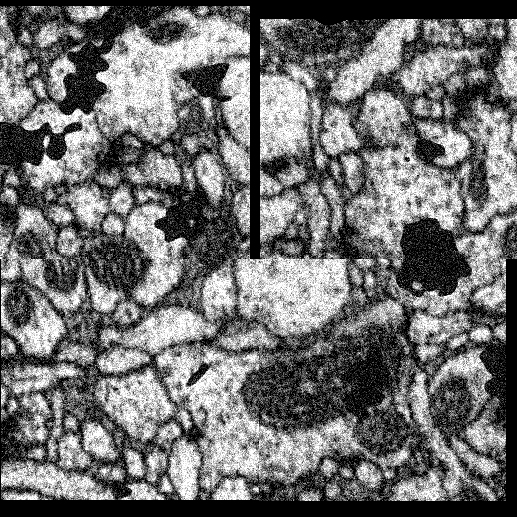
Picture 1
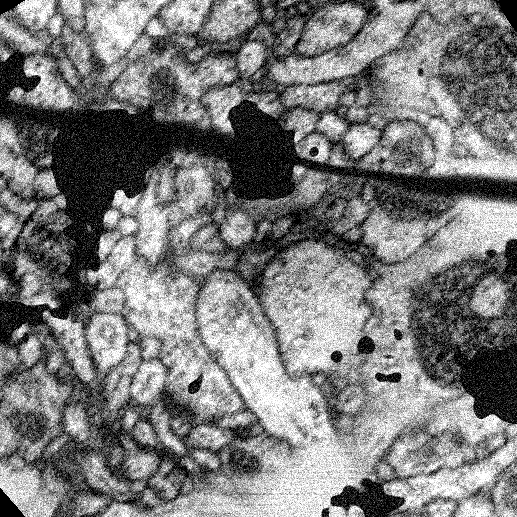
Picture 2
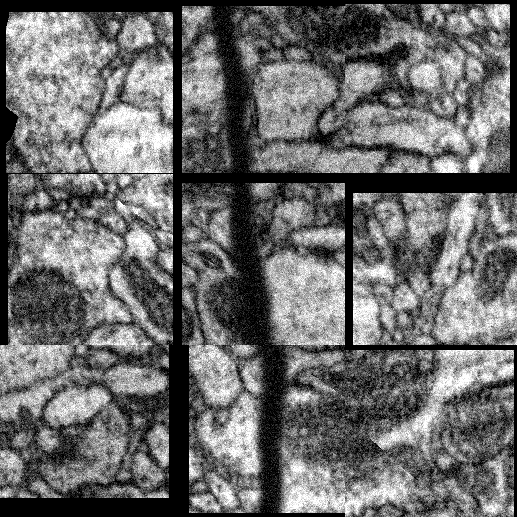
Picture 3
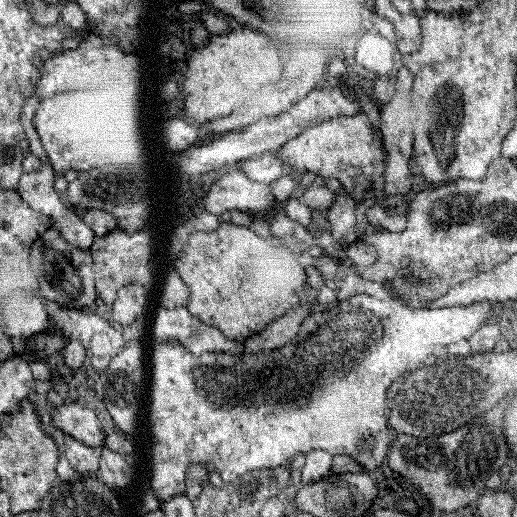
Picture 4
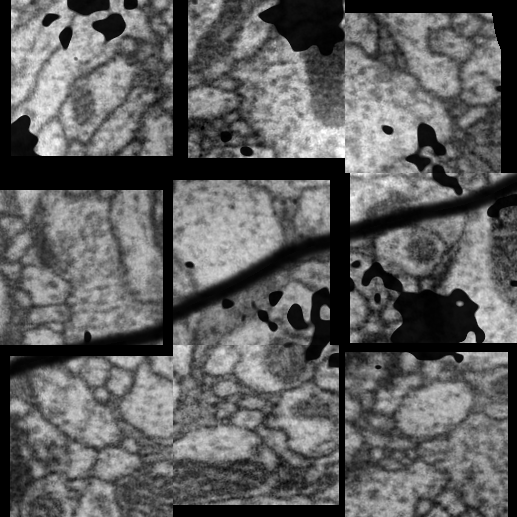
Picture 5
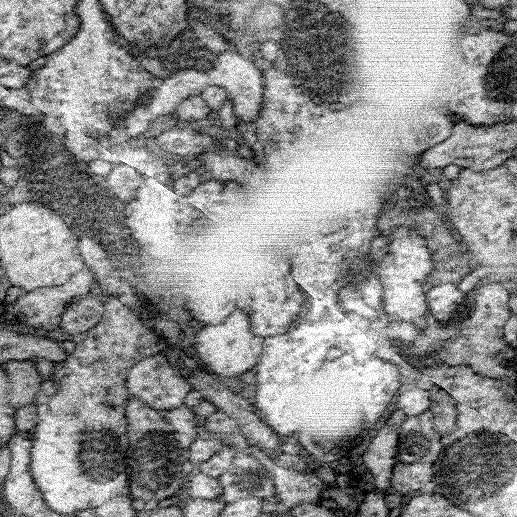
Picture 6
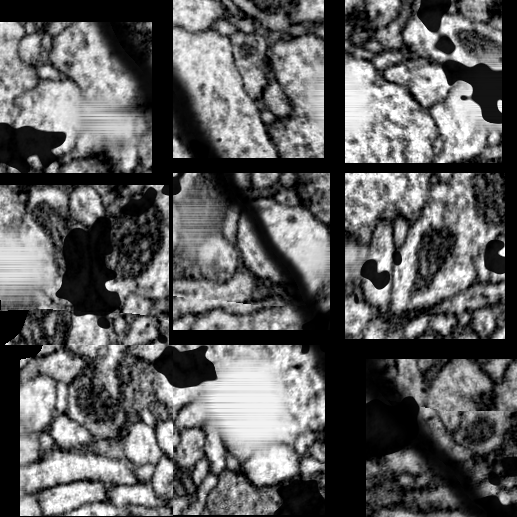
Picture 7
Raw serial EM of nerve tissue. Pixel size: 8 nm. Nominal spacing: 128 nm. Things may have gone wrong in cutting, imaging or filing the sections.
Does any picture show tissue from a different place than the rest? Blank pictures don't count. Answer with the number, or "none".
none

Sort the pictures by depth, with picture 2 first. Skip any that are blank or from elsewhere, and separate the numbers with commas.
2, 5, 7, 1, 3, 4, 6

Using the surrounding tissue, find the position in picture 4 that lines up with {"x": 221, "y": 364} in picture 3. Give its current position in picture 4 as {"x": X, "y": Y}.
{"x": 107, "y": 336}

